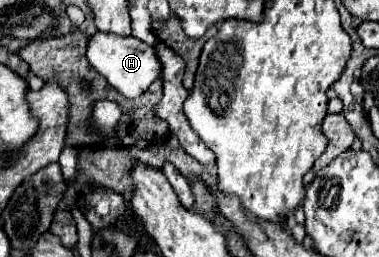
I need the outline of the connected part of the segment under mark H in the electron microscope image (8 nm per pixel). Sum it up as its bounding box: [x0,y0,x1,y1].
[87,32,163,98]

